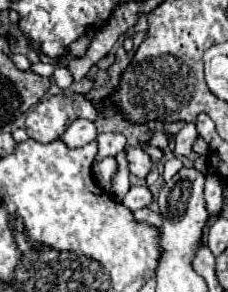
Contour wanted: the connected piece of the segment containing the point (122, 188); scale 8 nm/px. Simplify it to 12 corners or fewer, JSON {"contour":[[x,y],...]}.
{"contour":[[126,152],[115,157],[118,172],[109,191],[116,202],[122,202],[129,191],[129,167]]}

